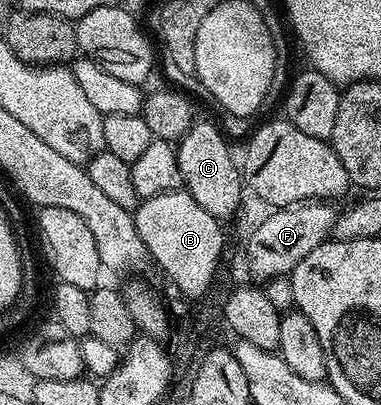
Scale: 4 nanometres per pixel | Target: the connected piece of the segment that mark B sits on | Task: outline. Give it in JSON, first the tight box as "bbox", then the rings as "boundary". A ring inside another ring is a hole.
{"bbox":[133,190,224,298],"boundary":[[[175,190],[156,194],[152,198],[141,201],[138,207],[133,209],[134,225],[140,234],[140,242],[144,242],[146,255],[151,261],[162,267],[162,272],[183,292],[186,296],[199,298],[208,290],[209,284],[213,281],[213,274],[219,263],[224,260],[222,254],[222,228],[223,225],[192,194],[185,190]]]}

